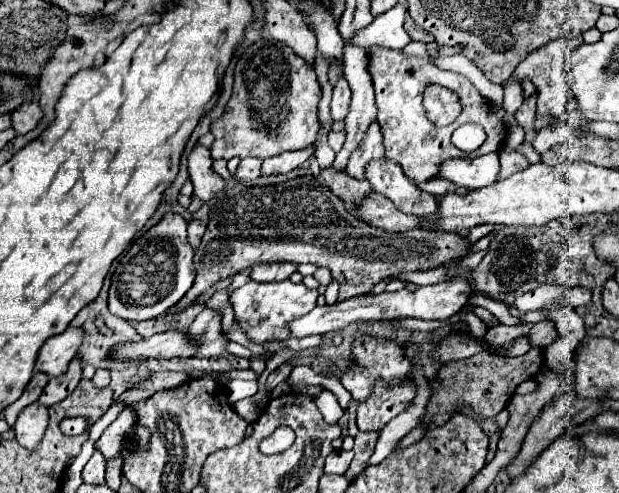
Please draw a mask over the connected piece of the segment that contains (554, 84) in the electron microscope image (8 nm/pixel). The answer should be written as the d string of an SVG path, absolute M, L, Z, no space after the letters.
M556 39L556 41L550 41L548 45L540 47L538 51L530 53L518 67L516 71L512 73L512 77L508 81L504 81L502 85L508 85L512 81L522 81L522 79L530 79L538 91L538 97L536 97L536 119L534 119L534 129L540 131L544 127L548 127L554 119L560 119L564 113L566 113L566 93L568 93L568 83L566 83L566 77L564 77L564 63L556 63L558 57L566 57L566 41L564 39Z

